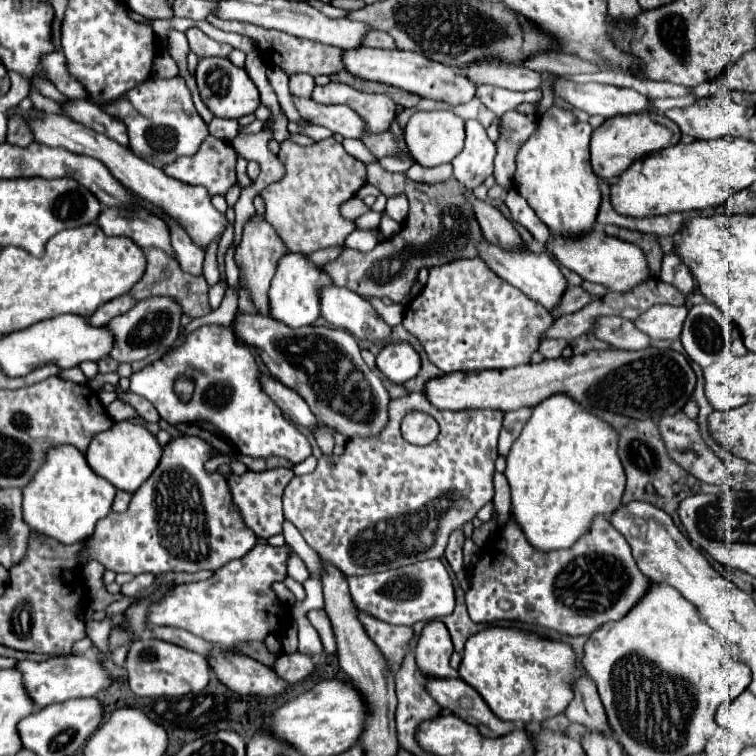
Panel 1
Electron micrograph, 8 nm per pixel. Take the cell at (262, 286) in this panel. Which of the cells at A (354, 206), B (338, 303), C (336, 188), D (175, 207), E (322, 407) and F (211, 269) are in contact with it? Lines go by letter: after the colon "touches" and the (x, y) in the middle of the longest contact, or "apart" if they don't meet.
A: apart
B: apart
C: touches (276, 232)
D: apart
E: touches (262, 313)
F: apart

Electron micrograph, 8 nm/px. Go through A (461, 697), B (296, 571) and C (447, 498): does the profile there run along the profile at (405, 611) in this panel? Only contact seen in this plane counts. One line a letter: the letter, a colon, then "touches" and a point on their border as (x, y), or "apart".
A: apart
B: apart
C: touches (392, 568)

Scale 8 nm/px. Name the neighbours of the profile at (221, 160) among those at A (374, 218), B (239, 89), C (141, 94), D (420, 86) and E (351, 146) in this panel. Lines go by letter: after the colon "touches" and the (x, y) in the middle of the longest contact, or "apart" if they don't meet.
A: apart
B: apart
C: touches (187, 155)
D: apart
E: apart

